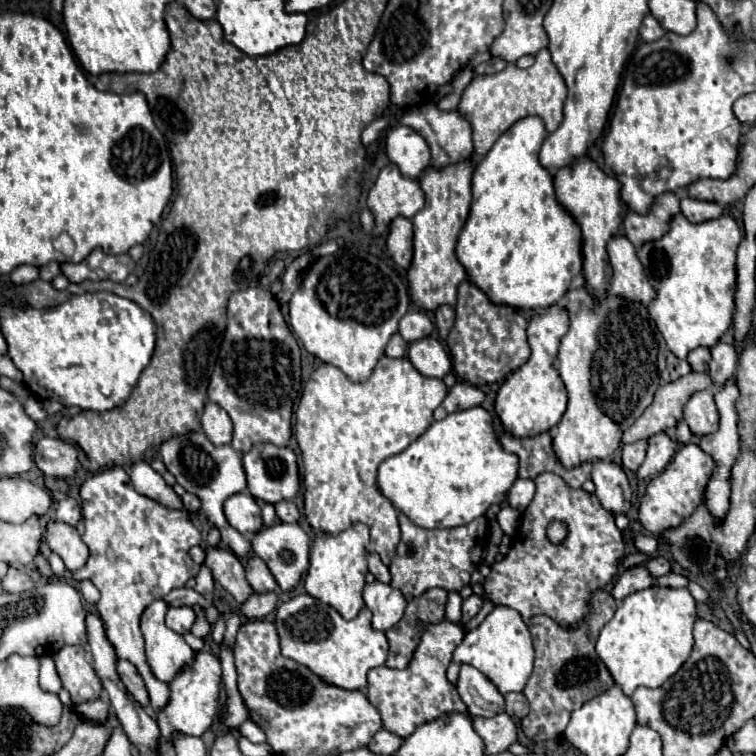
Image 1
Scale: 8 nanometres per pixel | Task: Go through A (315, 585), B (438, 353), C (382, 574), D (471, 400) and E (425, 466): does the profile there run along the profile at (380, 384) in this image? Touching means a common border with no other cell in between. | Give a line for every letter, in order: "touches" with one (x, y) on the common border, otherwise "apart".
A: touches (348, 527)
B: touches (420, 371)
C: touches (379, 556)
D: touches (438, 404)
E: touches (394, 455)

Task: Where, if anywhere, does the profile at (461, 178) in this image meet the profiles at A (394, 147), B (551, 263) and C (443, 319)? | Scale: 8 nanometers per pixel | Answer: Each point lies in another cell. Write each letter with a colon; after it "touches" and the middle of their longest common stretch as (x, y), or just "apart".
A: touches (424, 170)
B: touches (465, 221)
C: touches (445, 303)

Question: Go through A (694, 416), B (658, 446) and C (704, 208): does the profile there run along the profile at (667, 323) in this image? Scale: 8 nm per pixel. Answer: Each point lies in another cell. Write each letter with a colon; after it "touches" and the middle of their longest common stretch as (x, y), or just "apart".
A: apart
B: apart
C: touches (701, 221)

